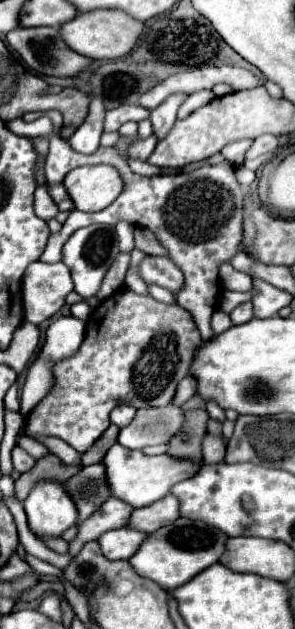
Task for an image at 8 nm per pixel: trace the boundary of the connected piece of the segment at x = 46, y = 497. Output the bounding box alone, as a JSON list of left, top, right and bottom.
[24,482,78,540]

